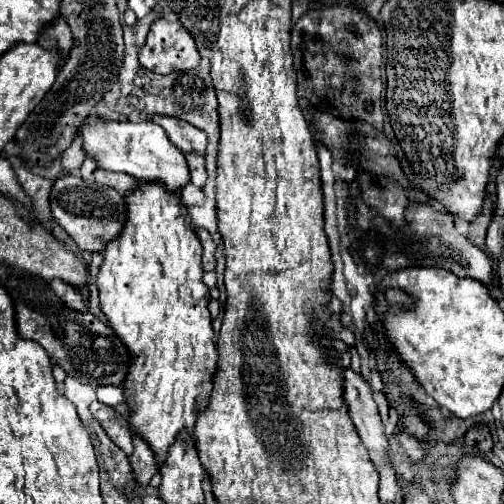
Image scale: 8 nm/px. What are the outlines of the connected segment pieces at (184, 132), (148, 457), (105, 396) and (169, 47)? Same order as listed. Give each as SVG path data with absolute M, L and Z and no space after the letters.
M157 115L157 117L151 117L151 121L161 125L165 129L167 137L171 139L171 143L175 147L179 147L183 153L195 151L195 153L205 155L207 135L201 129L189 125L187 121L177 121L175 117L161 117L161 115Z
M133 437L133 445L135 451L129 457L129 463L133 467L133 475L139 487L147 487L147 483L151 481L151 477L157 473L157 463L153 459L153 451L151 447L141 439L141 437Z
M99 385L97 387L97 399L105 405L119 405L119 403L125 403L125 397L123 397L123 389L121 387L115 387L115 385Z
M163 17L153 21L147 41L139 51L141 65L161 75L193 69L199 65L199 59L191 33L179 21L167 21Z

